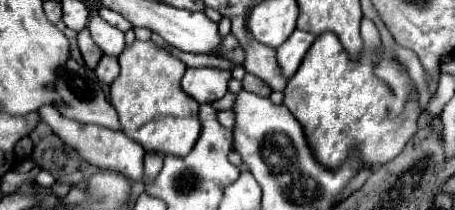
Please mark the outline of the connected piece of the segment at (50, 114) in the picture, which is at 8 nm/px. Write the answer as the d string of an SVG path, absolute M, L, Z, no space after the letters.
M43 106L39 110L39 116L43 122L47 122L51 126L51 130L69 146L73 146L81 158L85 158L89 164L101 168L101 170L109 170L109 172L119 172L125 178L131 180L143 180L143 146L137 144L135 140L127 138L123 132L113 132L101 126L91 126L91 124L79 124L79 122L71 122L69 118L63 118L59 114L57 108L49 108Z

